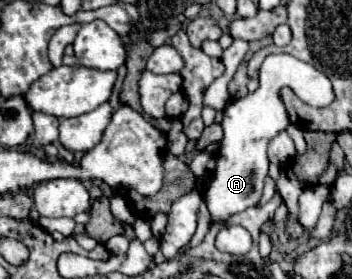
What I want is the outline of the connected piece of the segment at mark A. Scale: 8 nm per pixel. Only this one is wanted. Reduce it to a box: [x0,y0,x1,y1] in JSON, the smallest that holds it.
[204,54,334,220]

